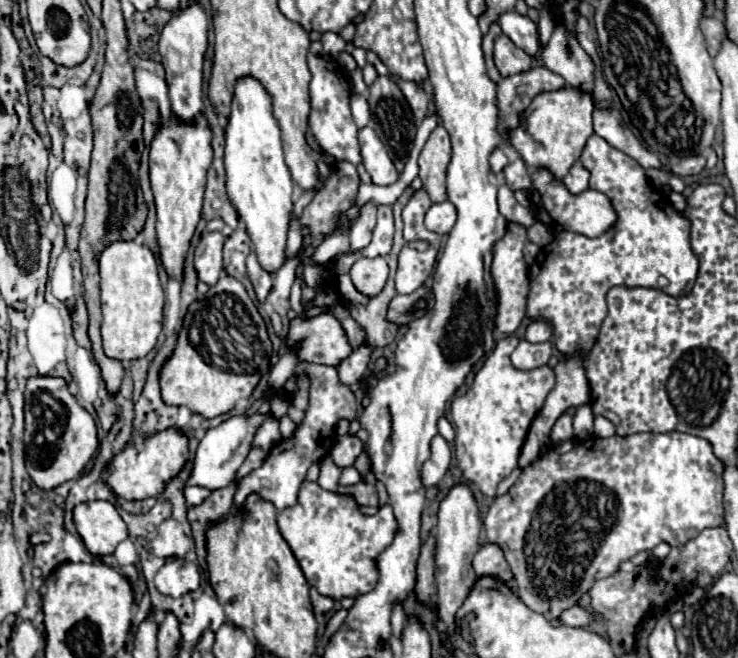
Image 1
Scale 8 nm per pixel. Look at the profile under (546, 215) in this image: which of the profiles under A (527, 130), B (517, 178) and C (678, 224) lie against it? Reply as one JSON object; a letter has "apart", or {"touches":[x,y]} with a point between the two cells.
{"A":{"touches":[549,170]},"B":{"touches":[531,180]},"C":{"touches":[603,231]}}

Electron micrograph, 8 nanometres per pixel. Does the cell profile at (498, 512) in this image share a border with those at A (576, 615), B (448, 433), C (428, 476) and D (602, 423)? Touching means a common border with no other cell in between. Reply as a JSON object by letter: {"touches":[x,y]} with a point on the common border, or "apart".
{"A":{"touches":[568,607]},"B":"apart","C":"apart","D":{"touches":[604,437]}}

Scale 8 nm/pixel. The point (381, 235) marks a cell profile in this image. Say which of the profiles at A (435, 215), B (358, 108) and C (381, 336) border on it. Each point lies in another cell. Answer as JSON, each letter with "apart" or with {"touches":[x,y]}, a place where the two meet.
{"A":"apart","B":"apart","C":{"touches":[394,231]}}

